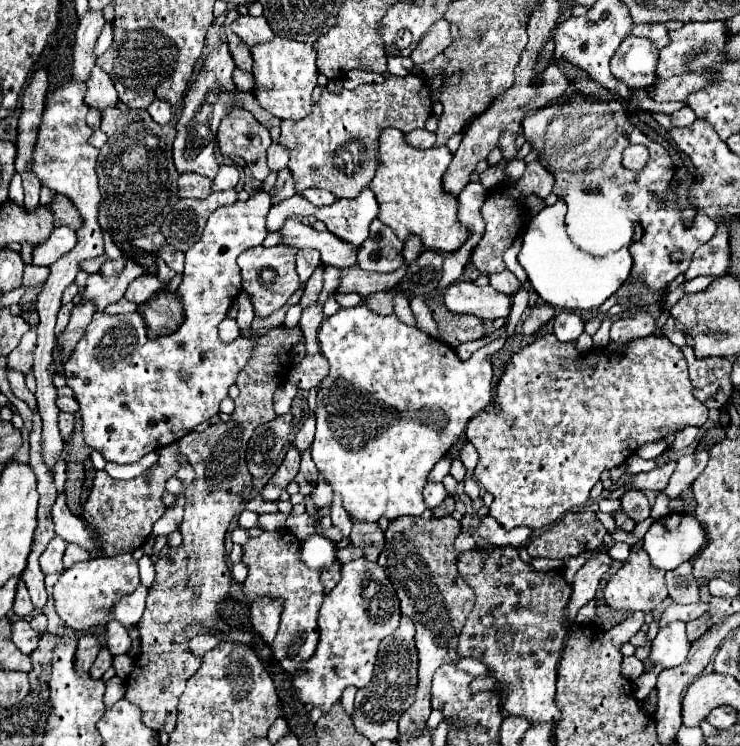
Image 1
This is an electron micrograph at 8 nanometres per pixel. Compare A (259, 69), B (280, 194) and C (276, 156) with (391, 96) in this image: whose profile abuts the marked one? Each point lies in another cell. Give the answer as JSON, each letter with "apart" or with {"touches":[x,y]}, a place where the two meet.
{"A":{"touches":[302,118]},"B":{"touches":[292,177]},"C":{"touches":[288,152]}}

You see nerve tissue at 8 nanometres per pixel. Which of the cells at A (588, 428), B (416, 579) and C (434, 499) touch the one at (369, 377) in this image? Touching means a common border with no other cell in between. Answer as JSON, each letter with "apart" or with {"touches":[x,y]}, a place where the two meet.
{"A":{"touches":[481,411]},"B":{"touches":[408,515]},"C":{"touches":[423,497]}}

